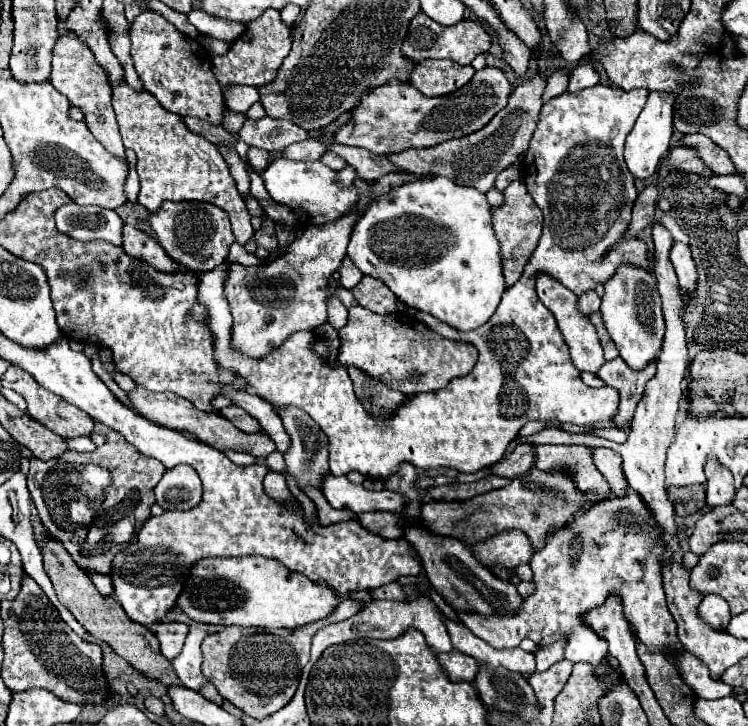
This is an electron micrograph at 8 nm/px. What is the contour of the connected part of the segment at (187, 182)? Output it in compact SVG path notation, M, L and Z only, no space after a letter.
M126 82L114 88L114 112L124 146L136 152L136 170L140 176L138 202L148 208L148 212L156 212L162 200L202 200L228 212L232 232L240 246L252 238L254 228L250 224L250 214L240 192L234 188L234 178L230 176L224 156L214 144L210 144L204 136L188 132L186 124L182 124L182 116L162 108L146 90L134 92Z

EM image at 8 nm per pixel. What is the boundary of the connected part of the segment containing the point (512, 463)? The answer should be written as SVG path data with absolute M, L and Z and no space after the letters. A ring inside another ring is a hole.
M520 442L516 444L514 452L508 454L506 458L502 458L500 462L492 464L492 472L504 478L518 478L524 476L536 462L536 446L530 442Z

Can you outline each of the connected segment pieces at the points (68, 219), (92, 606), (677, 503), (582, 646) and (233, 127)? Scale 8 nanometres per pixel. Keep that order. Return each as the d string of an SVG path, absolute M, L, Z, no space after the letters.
M74 202L56 210L56 228L78 240L106 240L114 246L122 246L122 218L108 208L78 206Z
M46 536L40 550L42 550L42 556L44 556L44 568L46 568L52 584L54 584L56 596L60 598L62 604L66 604L66 608L74 614L74 618L78 622L82 622L84 628L92 636L96 636L98 640L110 644L118 656L122 656L126 662L130 662L142 674L160 680L164 686L180 684L178 676L172 670L170 660L166 660L160 654L158 638L150 632L150 628L142 628L142 624L134 624L126 616L126 612L122 612L122 606L112 596L102 596L100 592L96 592L96 586L92 584L88 574L82 572L82 568L78 568L74 564L72 556L66 552L62 542L54 540L52 536Z
M704 484L686 486L686 488L668 488L668 498L672 500L678 516L696 514L706 506L704 502Z
M630 490L626 496L592 504L576 514L572 522L562 528L554 528L554 532L546 536L544 548L530 560L536 590L524 600L522 610L516 616L498 618L473 612L456 613L476 636L498 649L518 647L524 638L534 640L538 646L566 640L566 660L590 664L594 668L594 676L602 680L606 672L612 672L612 666L608 664L608 648L600 636L594 636L594 632L582 624L582 612L598 608L610 592L618 592L624 604L624 616L634 628L634 636L646 644L650 652L666 652L674 660L682 680L700 698L714 700L732 696L730 686L714 680L706 664L678 644L674 616L670 616L670 610L666 608L666 594L662 592L662 560L658 560L662 552L666 552L662 528L658 528L658 522L650 508L646 508L646 502Z
M225 107L224 109L224 126L228 128L228 132L238 132L238 128L242 126L242 122L246 120L245 114L232 112Z

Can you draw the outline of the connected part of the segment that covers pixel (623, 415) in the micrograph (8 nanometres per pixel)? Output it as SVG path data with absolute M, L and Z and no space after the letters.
M620 356L616 360L606 362L600 368L598 376L608 386L612 386L620 392L620 408L618 408L618 414L614 416L614 422L618 428L630 424L634 408L644 394L644 386L654 376L654 372L656 372L654 360L652 360L652 364L646 364L646 368L642 368L642 372L634 372L634 370L630 370L630 366Z

